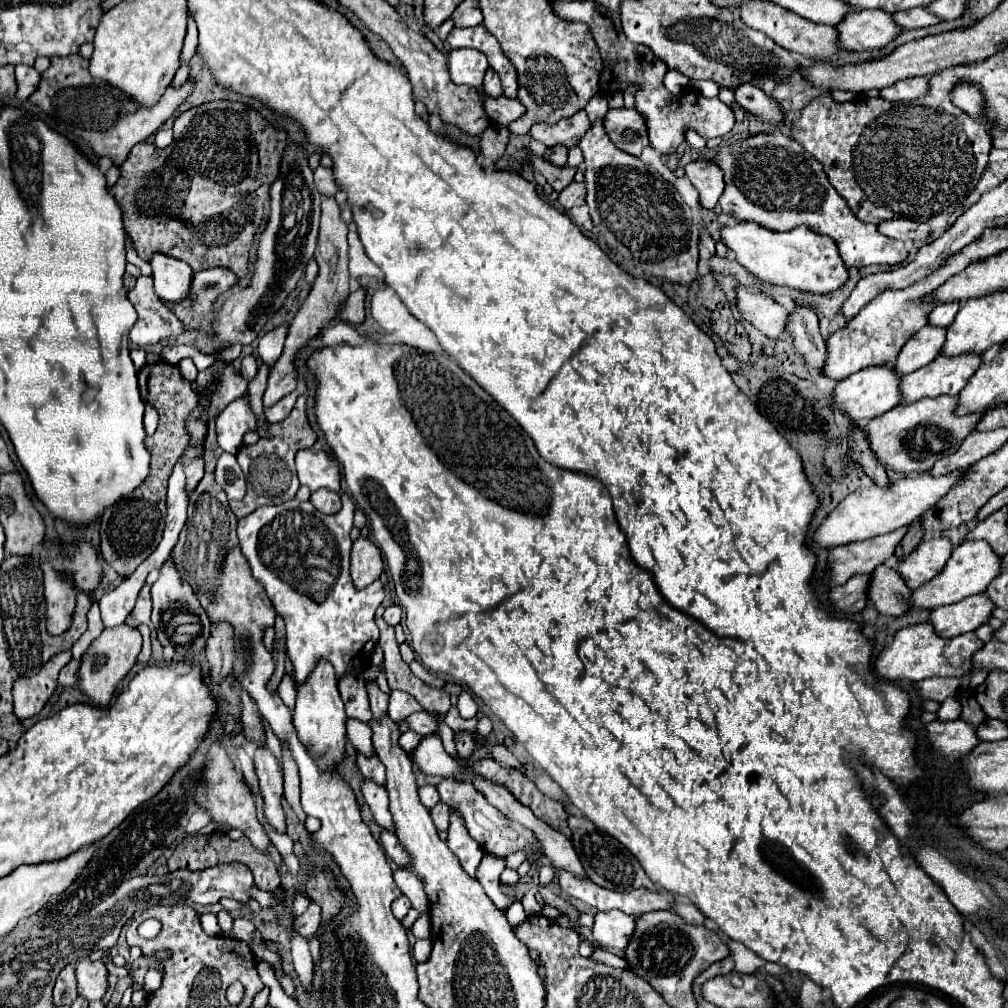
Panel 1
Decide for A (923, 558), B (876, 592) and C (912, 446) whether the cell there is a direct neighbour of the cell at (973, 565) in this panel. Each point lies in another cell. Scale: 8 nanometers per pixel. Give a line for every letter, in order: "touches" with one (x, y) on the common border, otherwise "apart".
A: touches (936, 573)
B: touches (908, 599)
C: apart

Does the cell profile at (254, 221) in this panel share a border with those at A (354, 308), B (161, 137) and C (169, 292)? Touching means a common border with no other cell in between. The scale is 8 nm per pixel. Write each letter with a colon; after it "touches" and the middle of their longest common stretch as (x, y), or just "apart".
A: apart
B: touches (169, 144)
C: touches (173, 257)

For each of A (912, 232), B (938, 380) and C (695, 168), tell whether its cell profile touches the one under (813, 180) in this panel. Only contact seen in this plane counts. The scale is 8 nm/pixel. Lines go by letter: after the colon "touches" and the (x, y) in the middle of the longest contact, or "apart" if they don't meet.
A: touches (890, 237)
B: apart
C: touches (723, 178)

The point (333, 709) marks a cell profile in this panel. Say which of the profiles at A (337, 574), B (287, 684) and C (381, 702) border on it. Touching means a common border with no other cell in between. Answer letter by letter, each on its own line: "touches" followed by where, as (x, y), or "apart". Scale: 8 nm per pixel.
A: touches (314, 667)
B: touches (295, 695)
C: apart

